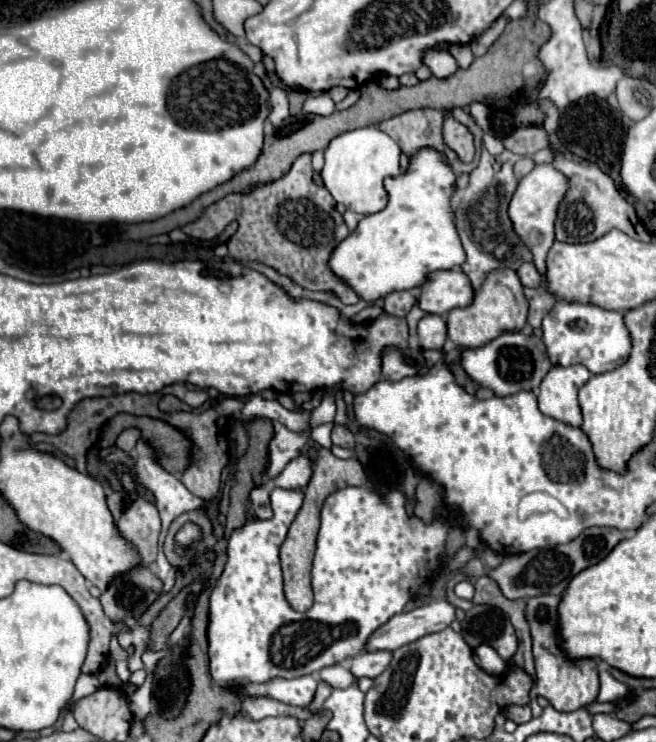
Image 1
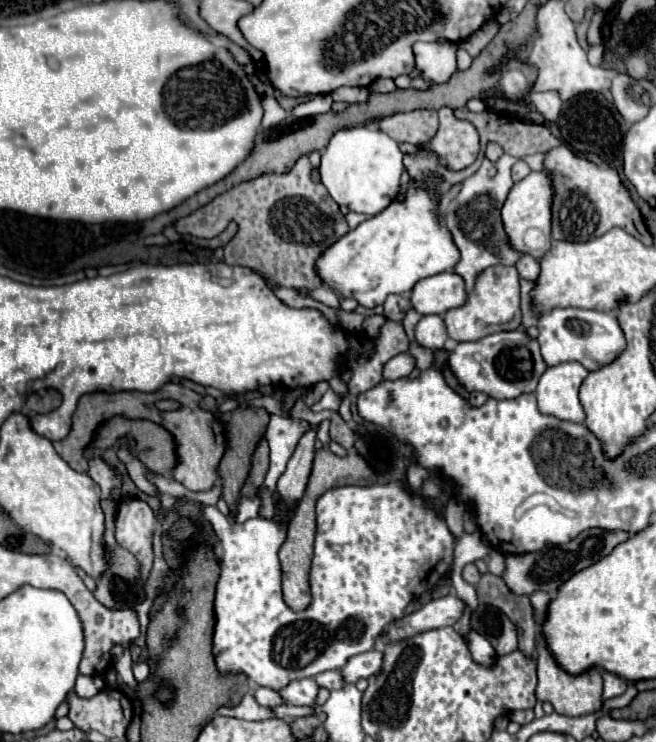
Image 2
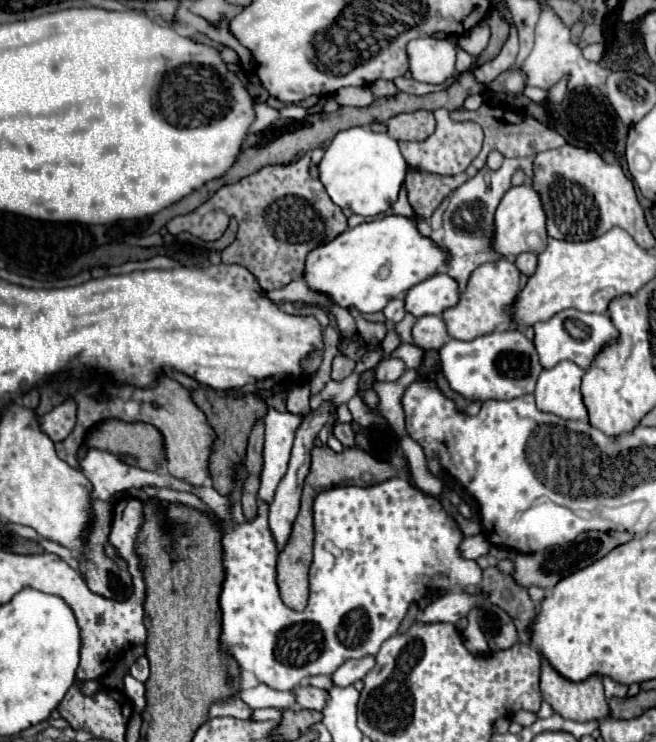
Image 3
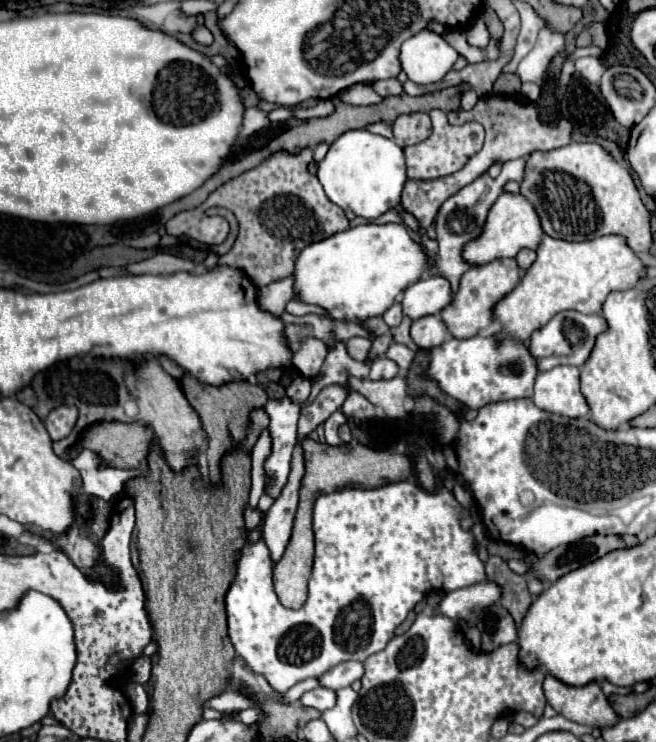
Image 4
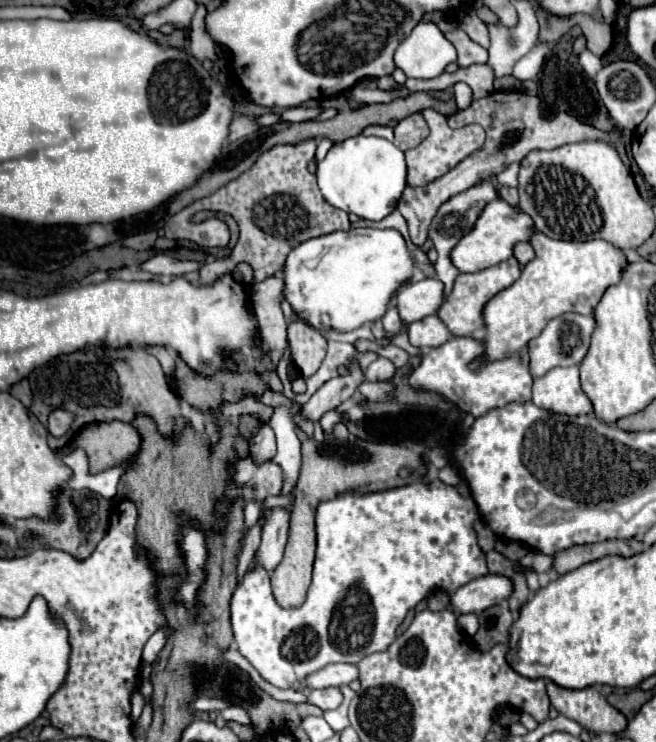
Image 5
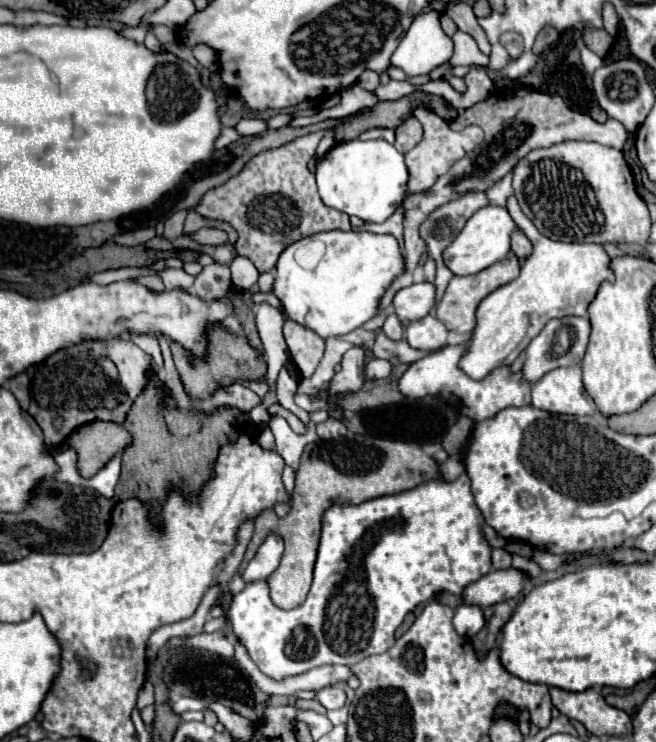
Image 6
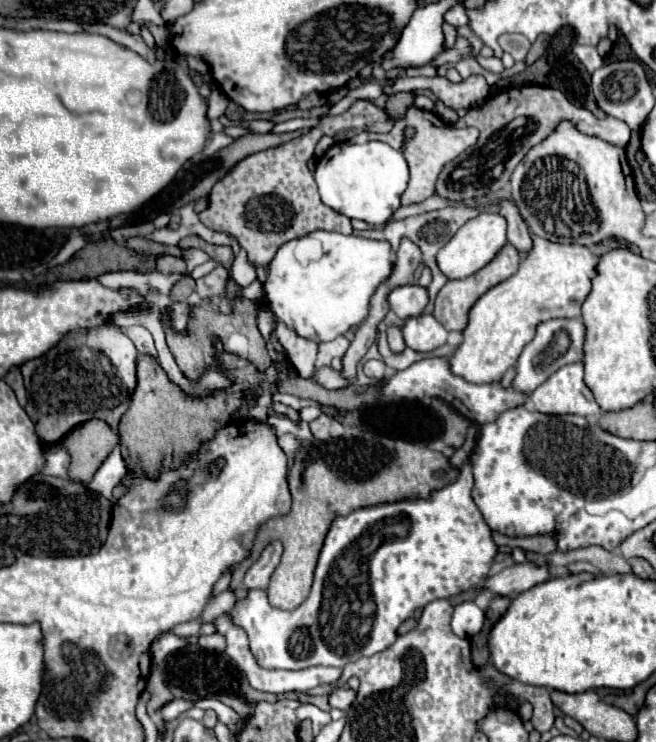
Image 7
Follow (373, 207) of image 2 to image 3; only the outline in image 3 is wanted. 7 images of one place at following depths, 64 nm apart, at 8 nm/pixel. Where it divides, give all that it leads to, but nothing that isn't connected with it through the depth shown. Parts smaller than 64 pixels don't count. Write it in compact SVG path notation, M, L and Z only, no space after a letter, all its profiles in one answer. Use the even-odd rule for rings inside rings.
M370 126L348 128L336 134L318 164L320 182L328 196L340 208L350 208L354 214L374 218L388 212L398 200L398 192L406 178L406 160L396 140L388 134L372 132Z

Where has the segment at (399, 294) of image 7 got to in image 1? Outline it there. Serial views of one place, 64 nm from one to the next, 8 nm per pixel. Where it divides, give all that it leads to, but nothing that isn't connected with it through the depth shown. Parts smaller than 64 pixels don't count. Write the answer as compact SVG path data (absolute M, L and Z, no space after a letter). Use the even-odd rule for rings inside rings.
M462 270L432 272L420 286L418 306L428 314L444 314L452 308L468 306L472 302L472 286Z

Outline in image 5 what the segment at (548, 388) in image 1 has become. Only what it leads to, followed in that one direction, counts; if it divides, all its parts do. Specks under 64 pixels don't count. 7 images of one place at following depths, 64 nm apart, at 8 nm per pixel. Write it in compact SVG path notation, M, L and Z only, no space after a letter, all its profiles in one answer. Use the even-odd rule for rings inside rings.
M578 366L552 368L540 378L534 378L532 402L556 414L582 416L592 414L592 402L580 388Z

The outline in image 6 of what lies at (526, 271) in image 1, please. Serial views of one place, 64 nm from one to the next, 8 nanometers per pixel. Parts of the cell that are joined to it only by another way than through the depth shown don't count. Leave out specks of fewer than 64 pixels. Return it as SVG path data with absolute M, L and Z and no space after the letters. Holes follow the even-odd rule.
M516 228L516 232L512 232L512 252L518 258L526 258L532 252L532 244L530 244L530 240L524 236L524 232L520 228Z

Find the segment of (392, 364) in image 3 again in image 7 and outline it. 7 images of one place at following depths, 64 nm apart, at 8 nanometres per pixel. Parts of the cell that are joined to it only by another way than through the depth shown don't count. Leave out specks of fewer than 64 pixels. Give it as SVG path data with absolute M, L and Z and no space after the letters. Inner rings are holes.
M368 360L368 362L364 362L364 374L370 378L376 378L376 380L382 380L386 374L386 364L380 360Z

